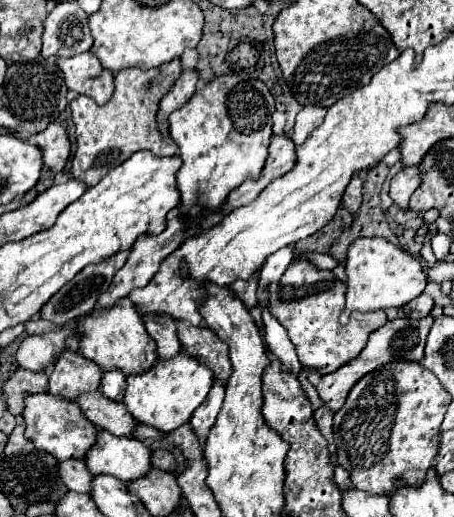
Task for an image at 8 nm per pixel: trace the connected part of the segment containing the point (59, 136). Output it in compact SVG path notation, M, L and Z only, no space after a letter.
M51 123L43 133L31 135L27 141L41 149L47 169L51 169L53 173L63 171L63 167L67 163L67 157L71 153L71 143L69 143L69 139L65 135L63 125Z

